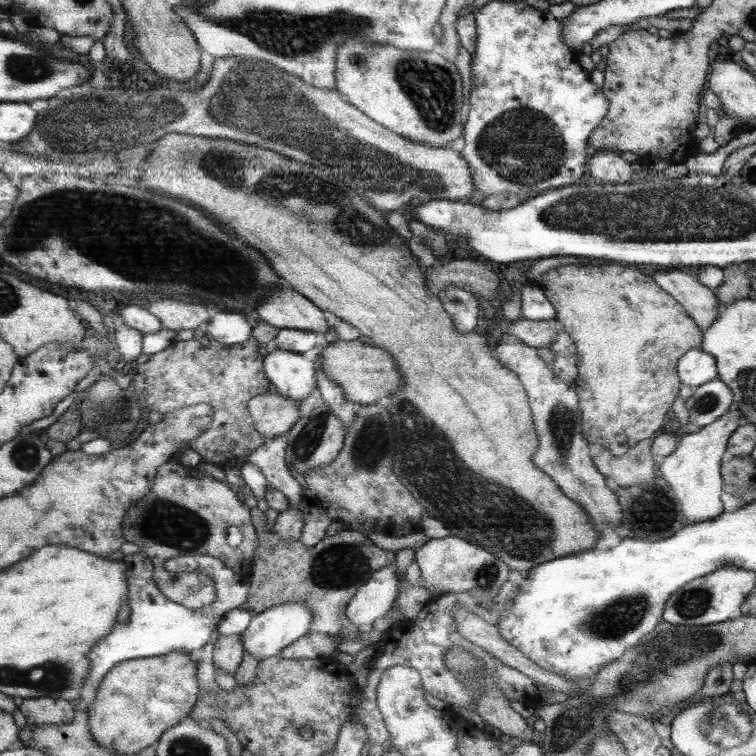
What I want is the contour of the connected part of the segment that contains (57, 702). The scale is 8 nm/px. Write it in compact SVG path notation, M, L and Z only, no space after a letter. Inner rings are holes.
M50 697L30 698L19 701L20 712L29 724L70 724L74 718L72 702Z

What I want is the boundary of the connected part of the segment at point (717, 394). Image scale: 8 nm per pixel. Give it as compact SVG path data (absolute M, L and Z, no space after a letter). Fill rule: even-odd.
M720 379L710 380L694 388L693 391L694 394L685 405L689 422L700 429L720 419L733 406L735 395Z

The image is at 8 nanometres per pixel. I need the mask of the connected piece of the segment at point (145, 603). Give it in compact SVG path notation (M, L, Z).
M142 551L131 555L124 555L120 561L122 564L126 564L129 570L127 573L129 574L129 606L131 608L131 615L128 622L114 625L114 630L110 631L110 634L106 635L106 638L100 639L97 646L94 646L93 652L91 652L93 666L91 666L89 678L86 678L86 684L92 684L92 686L100 684L101 680L105 678L105 675L109 674L110 670L116 667L117 664L124 663L127 660L149 659L168 655L172 651L194 652L194 650L202 650L202 646L210 642L210 634L212 632L214 632L214 636L218 636L218 627L224 616L228 612L233 611L234 608L244 607L244 604L249 602L252 586L248 577L241 576L232 569L226 568L223 562L214 558L214 556L182 555L165 560L165 569L172 576L176 576L180 572L200 572L200 574L208 576L214 582L214 588L216 588L217 592L216 600L207 607L200 609L186 608L176 603L176 600L166 598L154 580L154 565L152 560L148 559Z

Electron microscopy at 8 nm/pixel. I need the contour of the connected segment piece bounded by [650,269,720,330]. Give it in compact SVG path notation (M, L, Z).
M655 269L650 275L666 293L685 307L685 312L702 330L711 328L720 314L720 301L712 289L681 269L666 272Z

